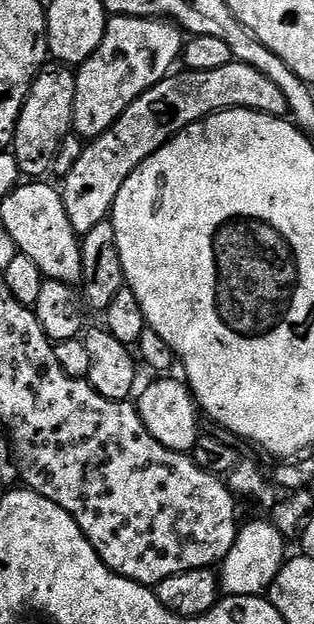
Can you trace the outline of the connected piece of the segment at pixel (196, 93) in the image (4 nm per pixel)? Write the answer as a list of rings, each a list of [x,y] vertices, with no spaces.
[[[233,61],[218,69],[184,69],[181,72],[181,75],[169,74],[168,78],[158,81],[158,85],[143,91],[124,110],[122,117],[118,117],[118,121],[106,129],[106,133],[85,146],[82,157],[74,161],[74,169],[63,176],[66,217],[70,219],[77,236],[90,233],[94,225],[105,222],[111,216],[118,189],[122,189],[126,177],[130,177],[130,173],[134,173],[134,169],[140,167],[146,157],[198,120],[218,111],[231,111],[238,107],[247,111],[261,111],[264,115],[288,115],[282,89],[278,89],[278,85],[274,85],[266,73],[258,73],[258,69],[250,69],[250,65]]]

